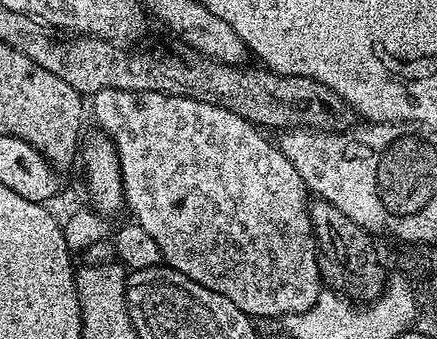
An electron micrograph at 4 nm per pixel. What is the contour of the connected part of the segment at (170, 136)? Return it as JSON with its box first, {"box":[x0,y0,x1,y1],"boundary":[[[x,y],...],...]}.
{"box":[92,88,323,319],"boundary":[[[104,88],[92,94],[93,117],[98,121],[105,136],[113,140],[115,151],[119,155],[119,167],[123,179],[123,193],[128,212],[133,212],[132,220],[155,243],[159,243],[159,251],[164,264],[169,268],[187,275],[195,283],[231,299],[235,307],[248,313],[254,319],[260,317],[284,318],[286,315],[300,315],[303,311],[312,309],[317,302],[317,296],[323,291],[321,268],[317,262],[317,244],[313,238],[313,228],[309,222],[309,201],[303,179],[299,179],[299,171],[291,167],[291,159],[283,155],[276,144],[273,145],[264,137],[262,130],[252,121],[235,115],[235,111],[224,109],[211,103],[203,103],[185,96],[163,95],[161,92],[123,91],[119,88]]]}

